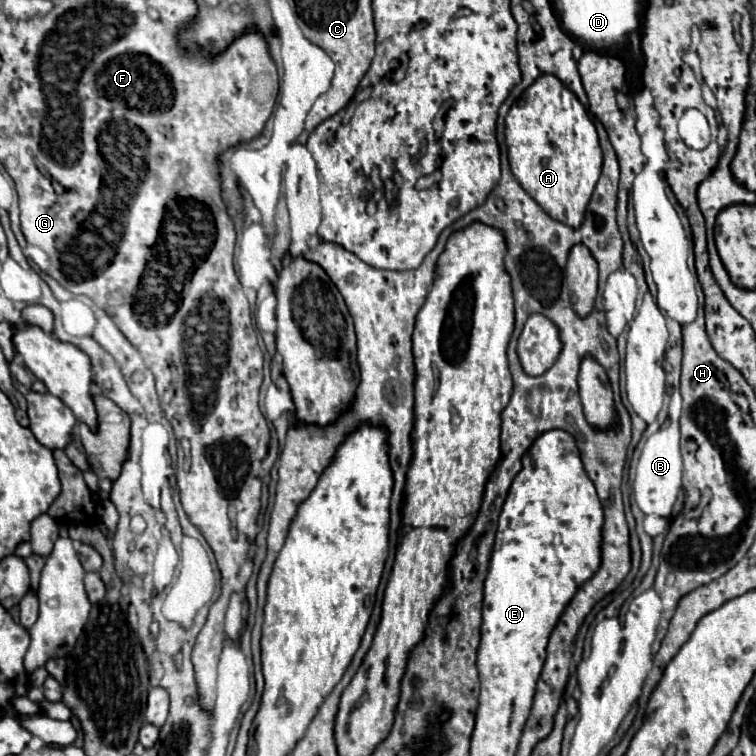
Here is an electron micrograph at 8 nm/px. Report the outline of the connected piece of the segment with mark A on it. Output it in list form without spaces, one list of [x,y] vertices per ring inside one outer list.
[[[554,75],[538,77],[522,95],[524,105],[512,105],[506,115],[506,145],[508,145],[508,161],[514,177],[526,189],[526,193],[556,221],[578,229],[584,221],[586,207],[590,203],[594,185],[600,177],[602,169],[602,149],[598,143],[598,133],[582,107],[582,103],[556,79]]]

